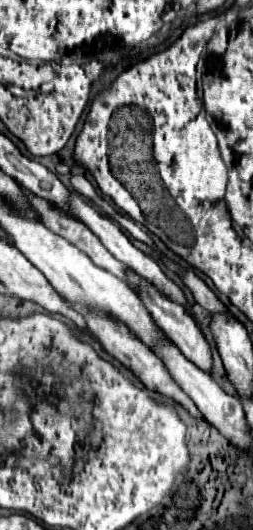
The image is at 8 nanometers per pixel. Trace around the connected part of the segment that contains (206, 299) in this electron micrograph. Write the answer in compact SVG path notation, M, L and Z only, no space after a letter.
M185 270L185 276L183 276L183 282L189 286L189 290L193 292L195 296L195 302L201 304L205 310L209 310L211 314L221 314L221 312L227 312L227 306L207 288L207 284L193 274L193 270Z

